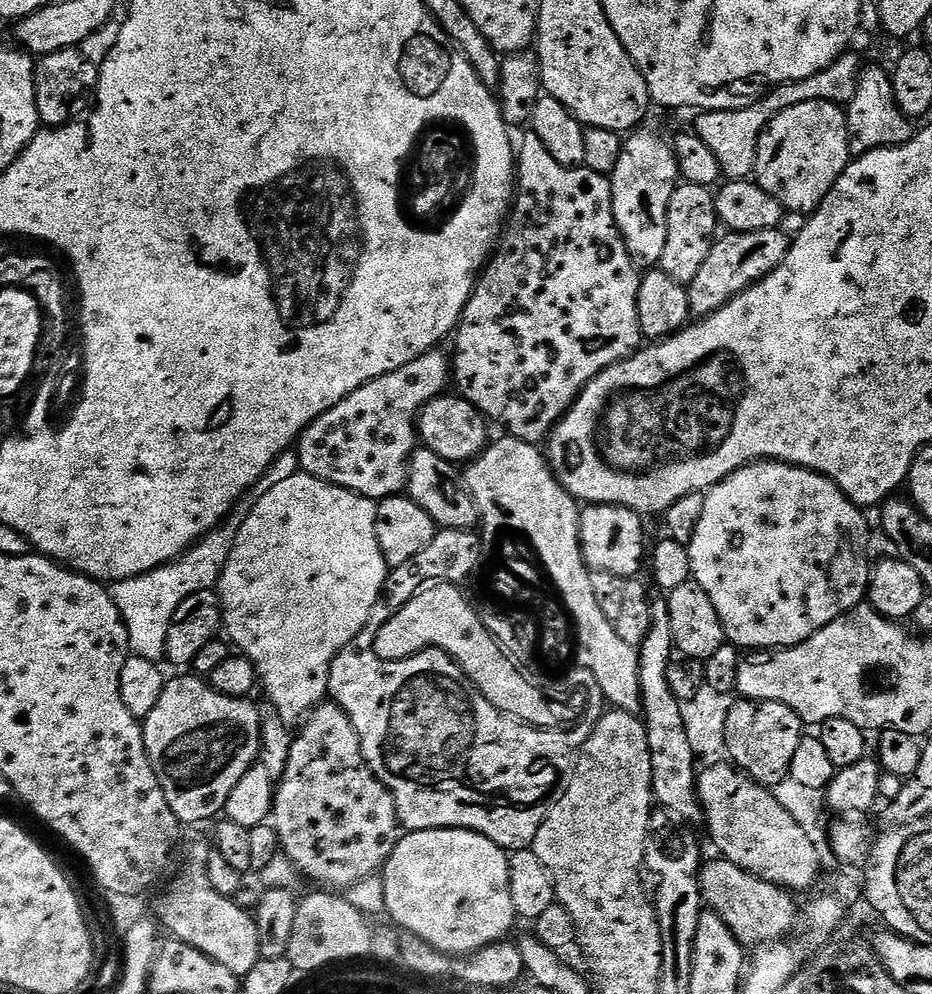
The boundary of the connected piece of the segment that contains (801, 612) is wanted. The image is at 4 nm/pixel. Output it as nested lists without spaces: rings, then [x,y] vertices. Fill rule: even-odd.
[[[757,460],[739,468],[734,474],[726,477],[721,484],[709,488],[704,496],[702,518],[698,522],[698,530],[694,530],[694,538],[688,546],[692,580],[710,594],[710,602],[714,602],[714,610],[718,610],[718,618],[724,627],[724,634],[729,644],[735,644],[741,650],[771,650],[789,648],[795,644],[806,642],[822,626],[834,622],[842,613],[857,608],[867,597],[870,579],[870,563],[868,564],[868,520],[865,513],[844,491],[828,476],[811,472],[809,468],[799,468],[793,464],[784,464],[780,460]]]

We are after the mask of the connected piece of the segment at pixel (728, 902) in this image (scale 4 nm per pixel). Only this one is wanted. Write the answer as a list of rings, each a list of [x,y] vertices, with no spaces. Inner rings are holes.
[[[715,858],[703,865],[700,870],[700,893],[704,896],[705,905],[726,926],[730,926],[738,942],[745,946],[767,946],[783,941],[792,932],[796,920],[798,924],[798,904],[791,900],[783,888],[766,882],[723,858]]]

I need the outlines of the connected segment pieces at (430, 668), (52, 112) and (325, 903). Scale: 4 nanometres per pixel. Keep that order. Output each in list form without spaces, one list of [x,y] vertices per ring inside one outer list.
[[[368,630],[359,632],[334,658],[334,662],[330,666],[328,696],[331,703],[346,710],[350,722],[354,722],[354,730],[358,730],[358,742],[362,742],[362,754],[366,758],[370,770],[379,778],[382,786],[386,786],[392,792],[401,829],[408,832],[421,832],[431,828],[464,828],[468,832],[476,832],[478,835],[486,837],[509,854],[532,847],[542,822],[552,808],[554,793],[561,787],[562,782],[567,781],[579,750],[591,732],[589,725],[584,722],[580,722],[577,728],[572,728],[569,732],[541,730],[531,728],[529,724],[521,724],[520,721],[513,720],[504,712],[499,712],[490,702],[486,702],[484,695],[472,685],[470,678],[466,678],[466,674],[456,664],[456,661],[445,652],[438,648],[427,648],[425,652],[417,652],[415,656],[407,656],[404,660],[383,660],[378,658],[373,633]]]
[[[67,48],[58,50],[54,54],[46,54],[36,60],[34,94],[41,125],[60,128],[64,124],[71,124],[73,120],[83,117],[93,107],[96,88],[100,84],[100,70],[82,53],[83,51]]]
[[[316,890],[313,896],[299,901],[293,936],[290,938],[287,960],[297,973],[316,972],[327,964],[340,964],[343,960],[359,961],[359,956],[372,956],[373,927],[364,913],[357,910],[343,895],[328,890]]]

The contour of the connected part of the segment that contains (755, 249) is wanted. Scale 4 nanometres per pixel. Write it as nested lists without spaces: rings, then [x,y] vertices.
[[[779,228],[753,232],[728,232],[721,235],[713,243],[710,258],[702,262],[698,278],[694,278],[694,282],[687,285],[691,315],[696,318],[709,316],[735,296],[741,296],[745,290],[765,280],[784,261],[789,247],[789,233],[782,232]]]

